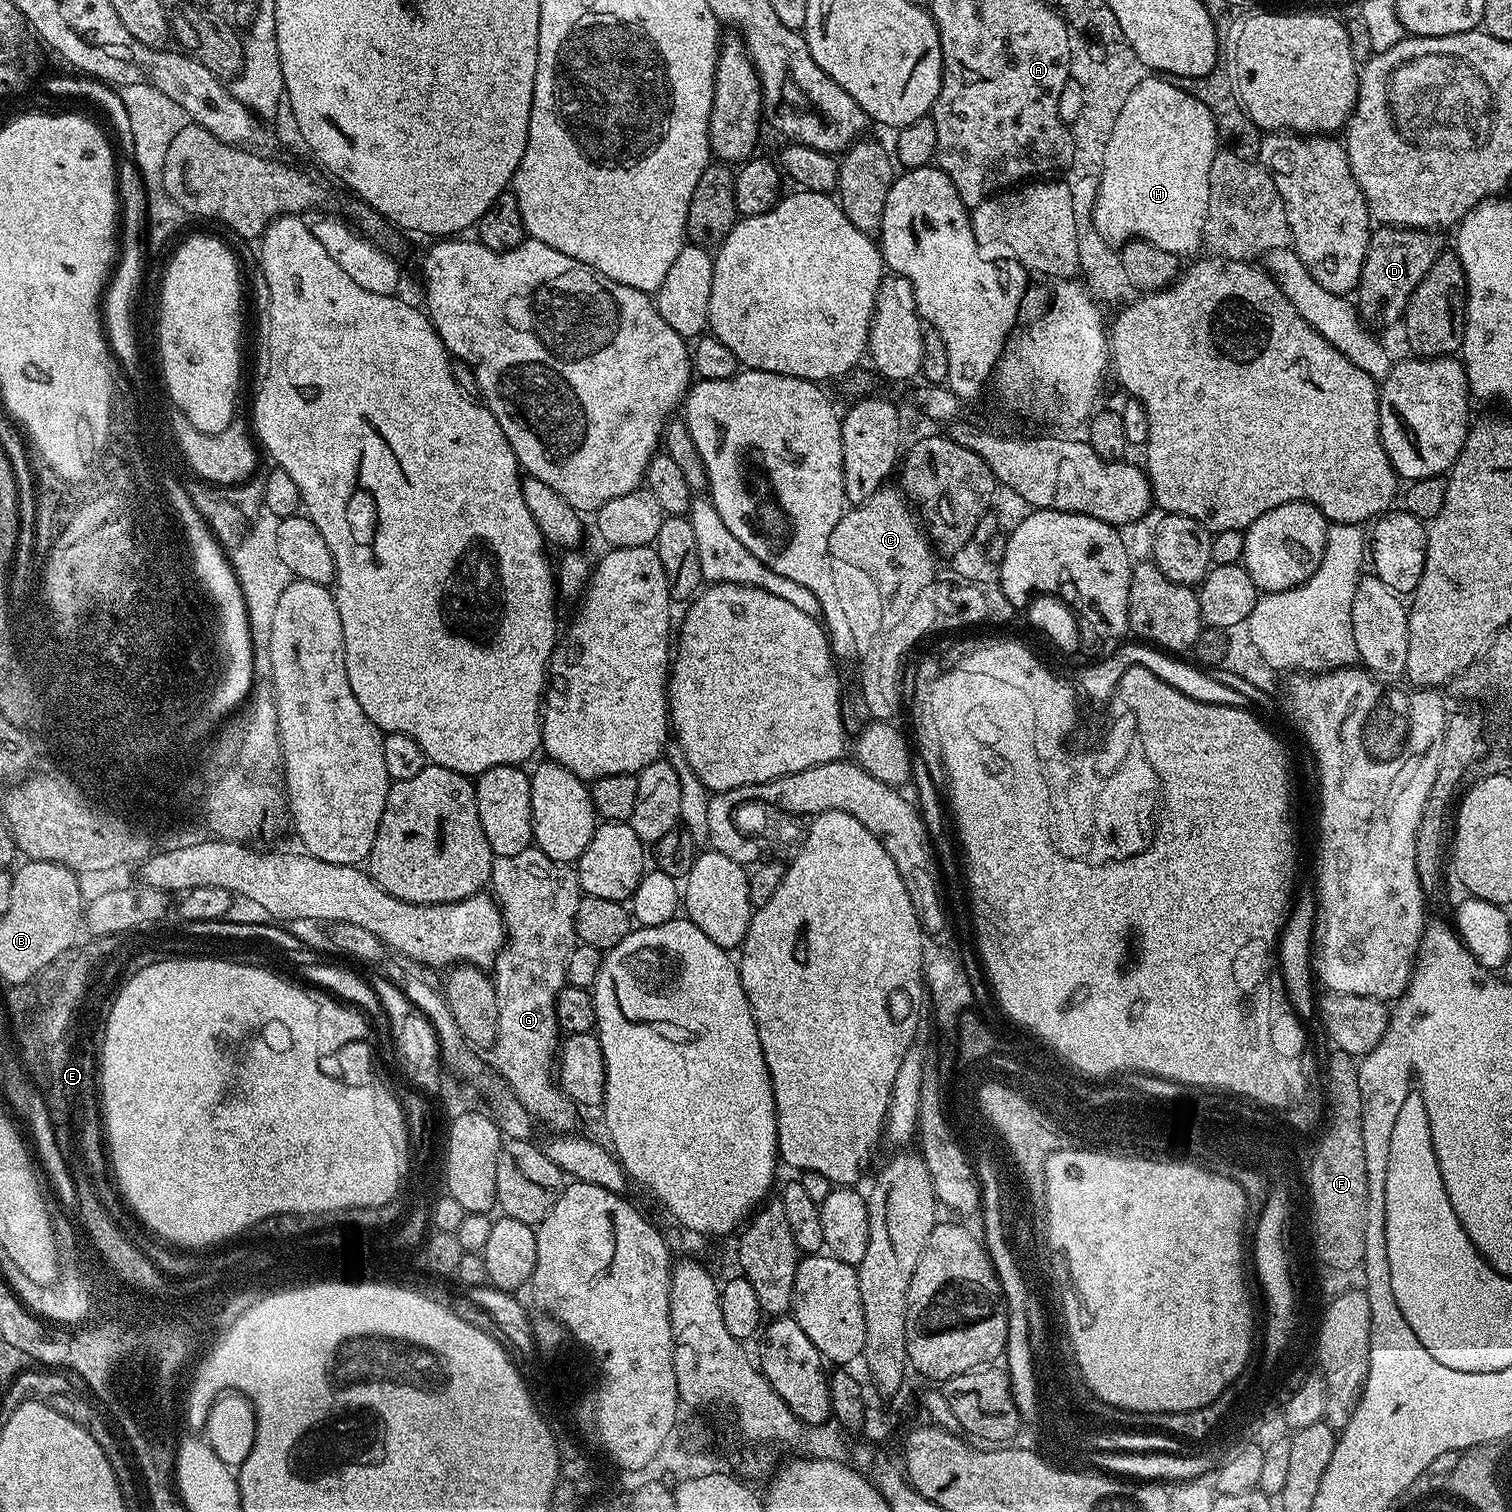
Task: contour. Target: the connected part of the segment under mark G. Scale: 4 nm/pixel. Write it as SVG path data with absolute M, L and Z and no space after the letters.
M530 846L526 850L522 850L522 854L514 854L513 856L497 856L492 861L492 879L490 881L490 892L494 897L497 904L500 906L500 913L502 914L502 918L504 919L504 927L506 929L506 943L503 948L500 949L500 953L496 956L496 963L494 965L494 983L496 985L496 997L498 998L498 1030L496 1031L496 1042L492 1045L490 1049L490 1055L493 1056L493 1060L490 1060L491 1067L493 1069L496 1068L500 1073L498 1073L499 1079L503 1081L503 1083L508 1085L509 1093L518 1101L522 1102L522 1106L526 1106L526 1110L531 1113L535 1113L537 1111L536 1104L548 1104L551 1102L555 1096L558 1096L558 1088L554 1083L554 1065L558 1060L558 1045L562 1040L562 1033L560 1031L560 1024L556 1020L556 995L566 987L566 981L564 979L564 975L566 974L566 966L568 965L568 959L570 958L570 954L574 949L576 949L576 945L578 943L576 938L576 931L574 930L574 914L578 914L578 902L580 901L580 897L582 895L580 890L580 880L576 877L576 870L572 864L563 864L562 862L558 862L554 858L550 858L546 854L542 854L542 850L535 846Z

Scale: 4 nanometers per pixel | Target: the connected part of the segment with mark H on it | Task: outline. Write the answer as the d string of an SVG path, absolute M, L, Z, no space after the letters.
M1149 74L1140 85L1139 91L1136 91L1132 99L1128 100L1127 107L1123 111L1122 120L1117 122L1113 132L1111 147L1106 149L1104 169L1101 171L1103 188L1099 189L1096 194L1096 201L1093 202L1091 227L1096 234L1102 237L1106 244L1111 246L1120 246L1129 240L1138 239L1152 243L1157 248L1170 252L1170 254L1187 258L1199 246L1200 242L1203 242L1205 237L1205 228L1207 226L1206 181L1208 180L1211 164L1218 158L1218 152L1216 152L1218 137L1214 126L1214 118L1210 114L1210 110L1202 102L1198 102L1198 98L1191 97L1185 90L1178 90L1172 84L1171 79L1161 78L1156 74Z

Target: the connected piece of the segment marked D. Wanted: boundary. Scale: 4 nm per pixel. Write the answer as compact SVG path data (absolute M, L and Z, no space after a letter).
M1380 226L1373 231L1360 283L1356 285L1354 293L1354 303L1365 324L1373 329L1384 328L1403 317L1410 302L1410 294L1414 294L1418 282L1426 278L1426 270L1430 270L1430 266L1434 266L1434 262L1440 257L1440 236L1439 231L1423 228Z

